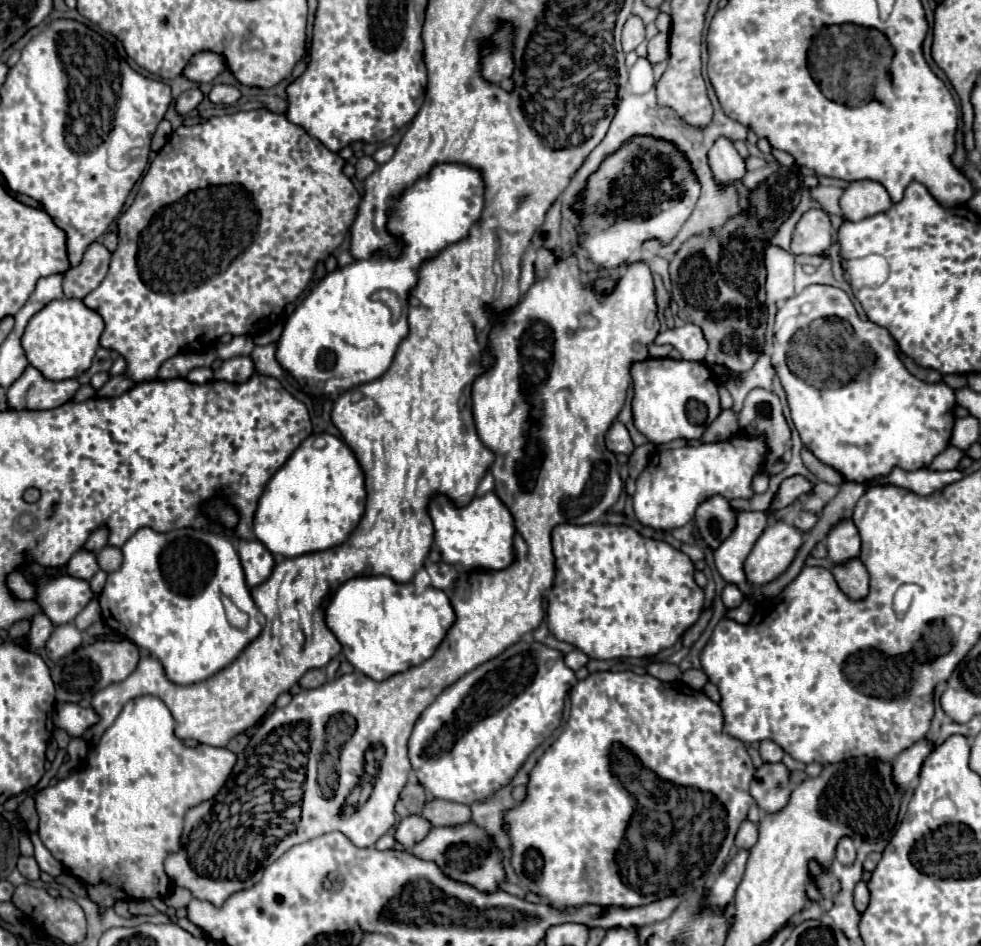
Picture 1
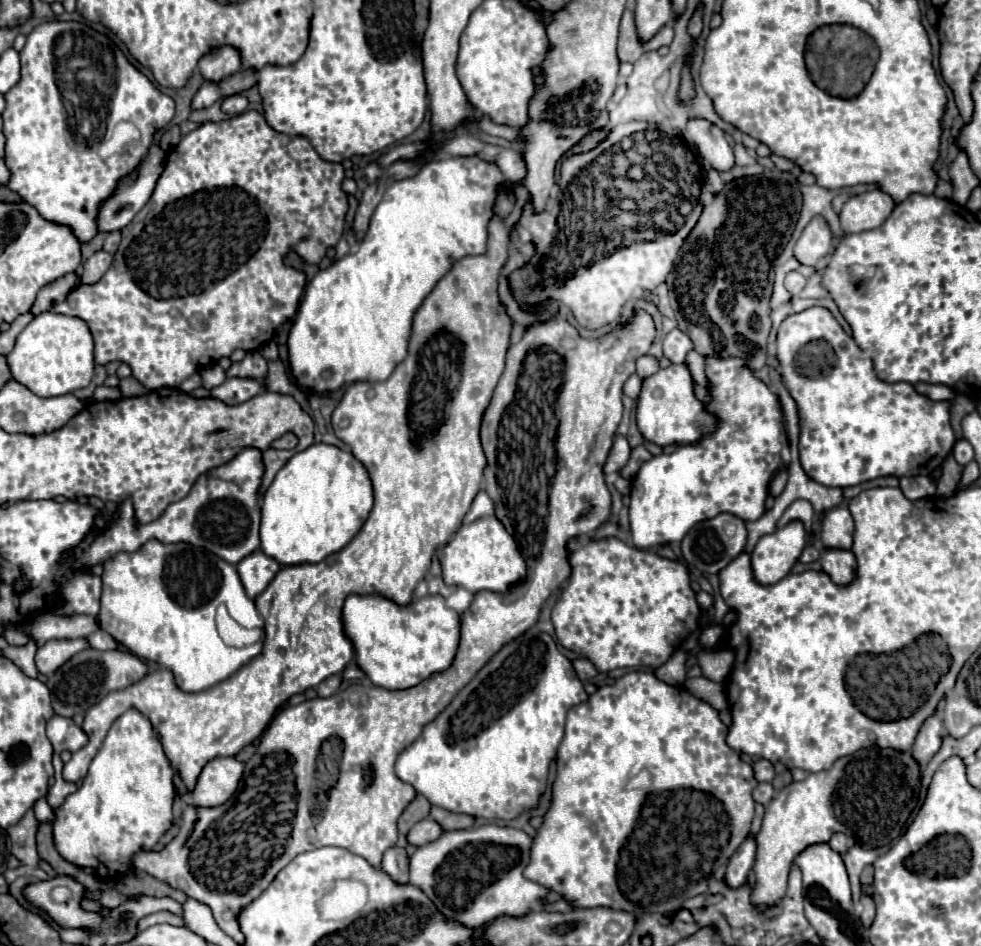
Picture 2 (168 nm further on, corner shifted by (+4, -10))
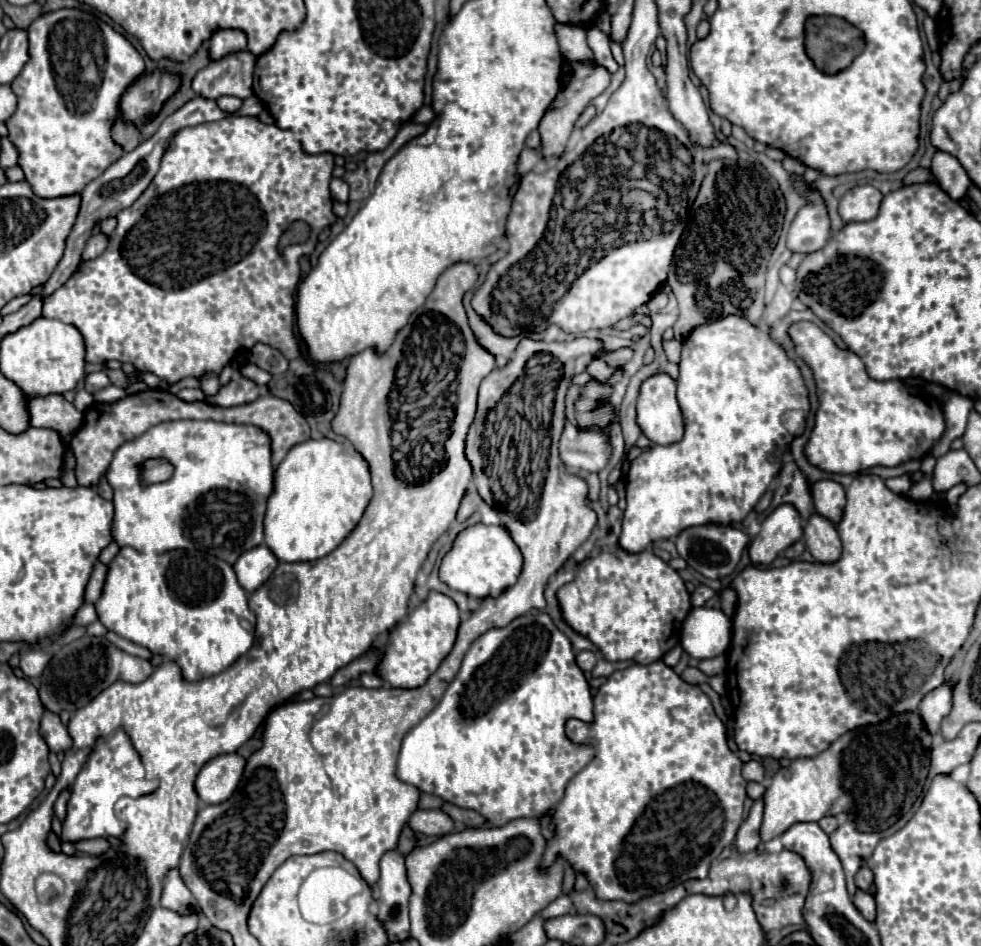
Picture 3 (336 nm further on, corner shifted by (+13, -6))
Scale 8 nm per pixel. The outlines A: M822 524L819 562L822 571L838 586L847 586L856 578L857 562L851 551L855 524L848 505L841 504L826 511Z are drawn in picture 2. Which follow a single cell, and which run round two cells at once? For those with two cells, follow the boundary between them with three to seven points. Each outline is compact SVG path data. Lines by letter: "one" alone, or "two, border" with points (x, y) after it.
A: two, border (822, 549), (836, 549), (850, 550)

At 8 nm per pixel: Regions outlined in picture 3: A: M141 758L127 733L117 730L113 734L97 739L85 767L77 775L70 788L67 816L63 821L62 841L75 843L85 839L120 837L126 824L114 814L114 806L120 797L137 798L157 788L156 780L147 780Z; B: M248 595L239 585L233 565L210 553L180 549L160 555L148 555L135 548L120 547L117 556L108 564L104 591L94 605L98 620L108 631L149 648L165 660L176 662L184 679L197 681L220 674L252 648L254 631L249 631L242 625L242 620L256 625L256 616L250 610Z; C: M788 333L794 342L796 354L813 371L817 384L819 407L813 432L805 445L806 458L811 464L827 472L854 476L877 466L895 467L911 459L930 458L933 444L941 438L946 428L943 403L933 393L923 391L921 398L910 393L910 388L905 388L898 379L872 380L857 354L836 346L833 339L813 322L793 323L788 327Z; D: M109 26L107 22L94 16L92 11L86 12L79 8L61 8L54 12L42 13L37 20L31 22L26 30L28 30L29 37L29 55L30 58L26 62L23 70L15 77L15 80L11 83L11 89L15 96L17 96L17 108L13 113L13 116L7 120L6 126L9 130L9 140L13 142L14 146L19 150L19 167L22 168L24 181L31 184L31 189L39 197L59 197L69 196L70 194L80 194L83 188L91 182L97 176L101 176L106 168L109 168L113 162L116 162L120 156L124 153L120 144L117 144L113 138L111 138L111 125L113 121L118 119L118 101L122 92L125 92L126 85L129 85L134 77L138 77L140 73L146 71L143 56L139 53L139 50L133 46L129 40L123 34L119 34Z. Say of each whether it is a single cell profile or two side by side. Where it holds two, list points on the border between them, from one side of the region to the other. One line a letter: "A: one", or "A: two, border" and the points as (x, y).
A: one
B: one
C: one
D: one

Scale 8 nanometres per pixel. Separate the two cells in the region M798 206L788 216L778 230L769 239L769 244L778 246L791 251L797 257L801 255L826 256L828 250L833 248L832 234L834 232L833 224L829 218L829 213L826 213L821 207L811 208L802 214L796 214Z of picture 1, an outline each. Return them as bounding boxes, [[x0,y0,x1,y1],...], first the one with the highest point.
[[769,206,805,252],[791,207,834,257]]

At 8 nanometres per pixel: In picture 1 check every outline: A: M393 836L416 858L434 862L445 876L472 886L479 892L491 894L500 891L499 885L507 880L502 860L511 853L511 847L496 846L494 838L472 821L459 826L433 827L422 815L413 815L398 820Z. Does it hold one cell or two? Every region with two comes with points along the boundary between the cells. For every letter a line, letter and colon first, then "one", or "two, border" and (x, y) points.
A: two, border (432, 826), (429, 832), (409, 850)

